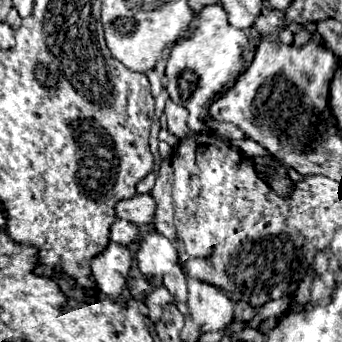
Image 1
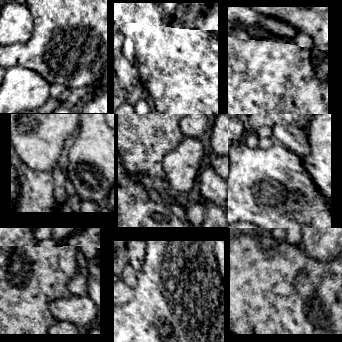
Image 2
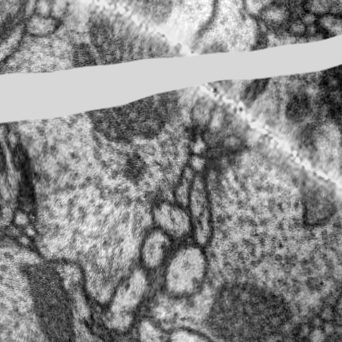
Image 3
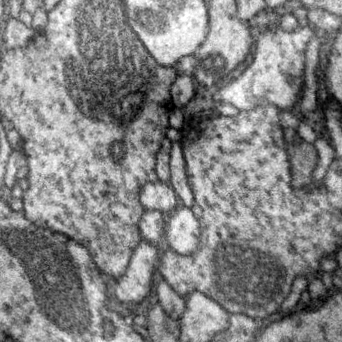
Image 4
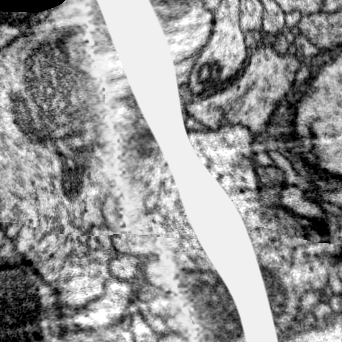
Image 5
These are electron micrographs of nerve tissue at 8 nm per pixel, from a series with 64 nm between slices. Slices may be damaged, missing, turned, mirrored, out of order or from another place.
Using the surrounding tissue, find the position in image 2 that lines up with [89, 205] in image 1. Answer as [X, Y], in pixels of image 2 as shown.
[25, 306]

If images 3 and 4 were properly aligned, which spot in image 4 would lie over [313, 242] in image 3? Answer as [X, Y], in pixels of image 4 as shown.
[305, 200]

